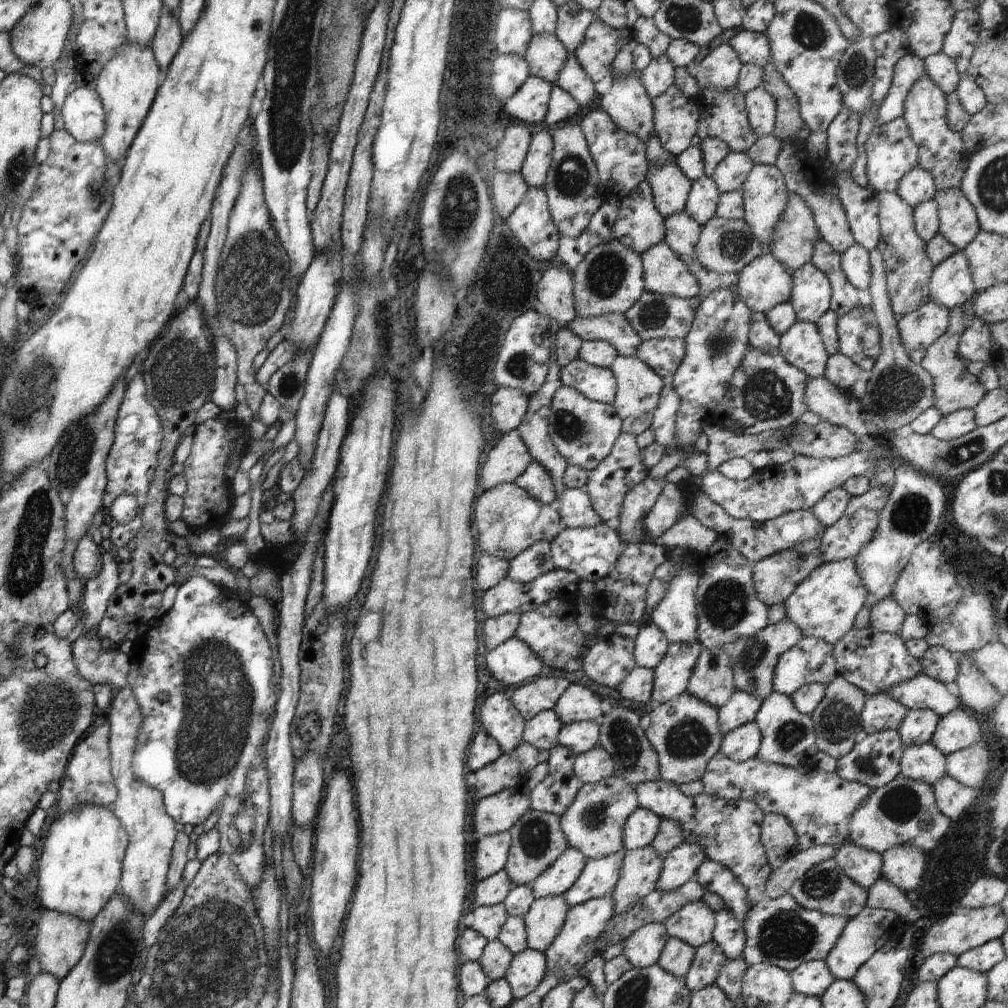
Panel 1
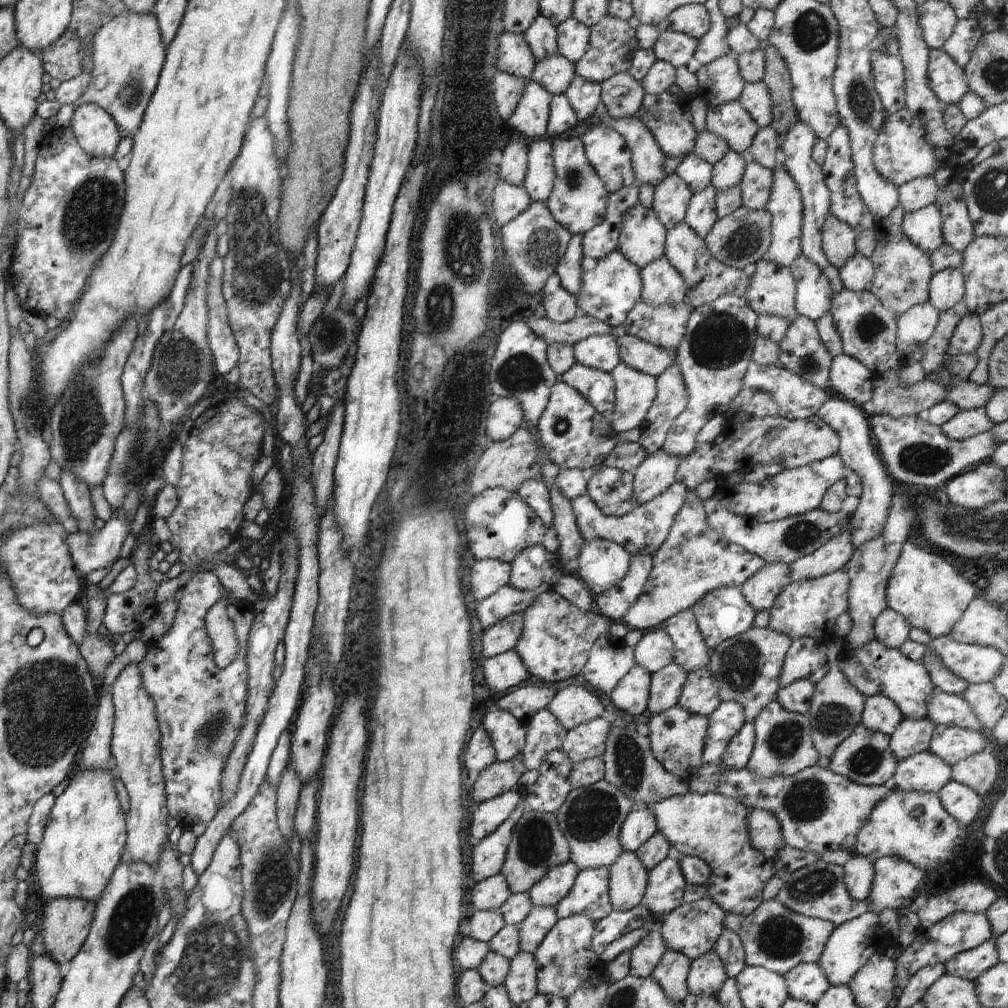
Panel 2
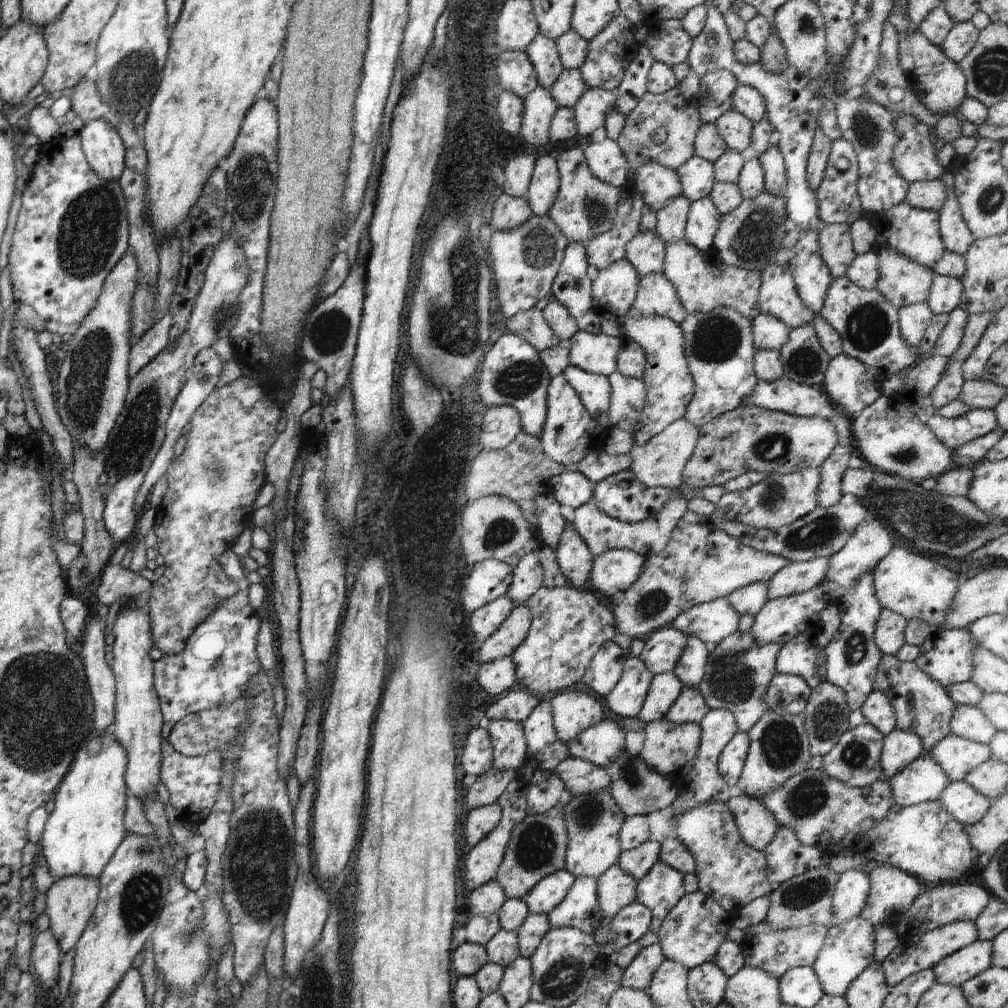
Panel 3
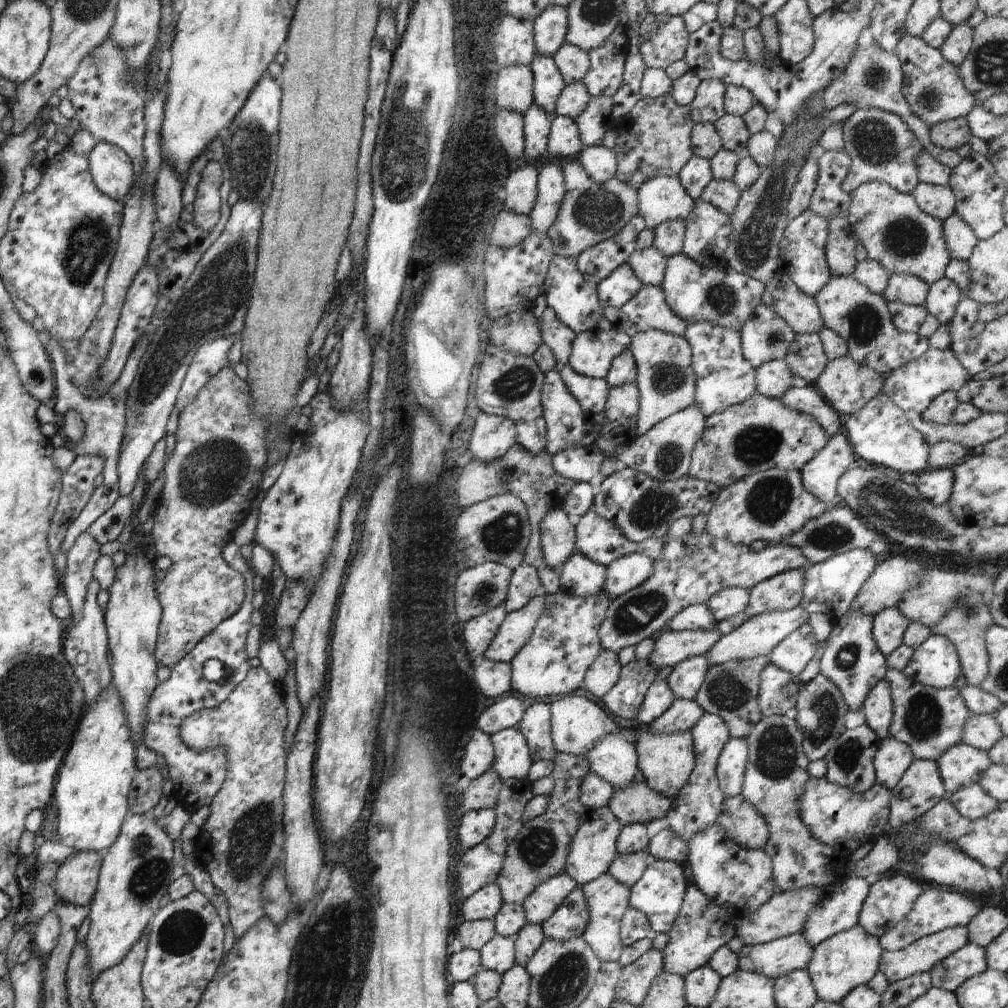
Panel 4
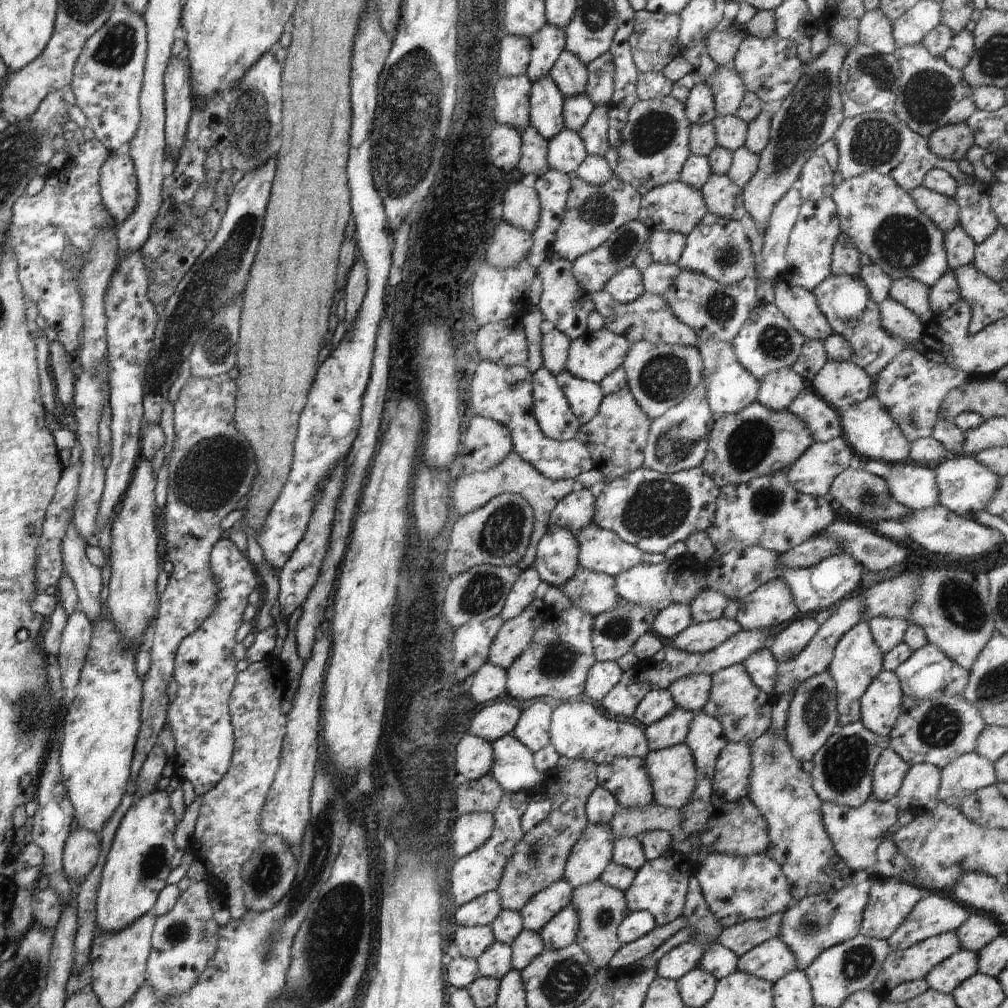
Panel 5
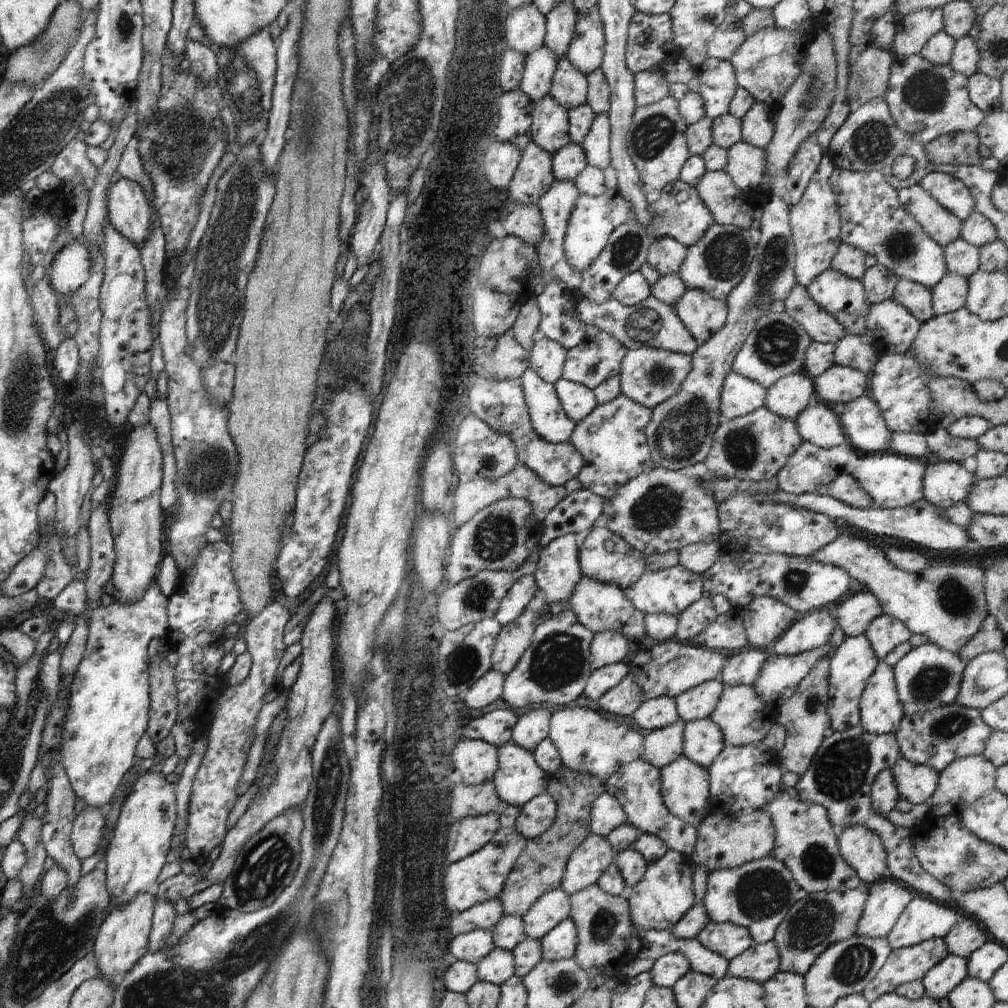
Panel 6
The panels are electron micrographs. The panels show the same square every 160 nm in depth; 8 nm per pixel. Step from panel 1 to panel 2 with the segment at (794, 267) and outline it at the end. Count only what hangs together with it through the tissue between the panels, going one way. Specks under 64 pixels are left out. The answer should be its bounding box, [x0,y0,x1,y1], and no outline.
[766,167,802,267]

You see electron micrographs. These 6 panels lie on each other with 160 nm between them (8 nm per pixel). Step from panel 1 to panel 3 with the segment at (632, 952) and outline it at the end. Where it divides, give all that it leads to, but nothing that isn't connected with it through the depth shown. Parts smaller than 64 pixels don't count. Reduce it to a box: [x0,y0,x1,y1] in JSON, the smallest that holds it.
[621,945,665,990]

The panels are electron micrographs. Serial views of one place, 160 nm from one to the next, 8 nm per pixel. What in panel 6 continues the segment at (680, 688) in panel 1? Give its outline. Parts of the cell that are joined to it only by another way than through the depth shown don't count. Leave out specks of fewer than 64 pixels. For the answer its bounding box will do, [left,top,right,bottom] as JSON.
[631,697,681,734]

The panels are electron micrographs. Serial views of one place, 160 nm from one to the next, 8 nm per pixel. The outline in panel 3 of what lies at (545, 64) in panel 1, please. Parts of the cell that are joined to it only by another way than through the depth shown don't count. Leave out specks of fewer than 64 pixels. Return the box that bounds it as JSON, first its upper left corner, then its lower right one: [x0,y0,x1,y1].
[550,69,586,109]

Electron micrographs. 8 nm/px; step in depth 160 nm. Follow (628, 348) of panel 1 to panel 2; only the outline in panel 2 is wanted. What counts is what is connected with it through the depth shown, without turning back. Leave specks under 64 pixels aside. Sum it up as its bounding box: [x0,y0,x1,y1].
[526,314,613,345]

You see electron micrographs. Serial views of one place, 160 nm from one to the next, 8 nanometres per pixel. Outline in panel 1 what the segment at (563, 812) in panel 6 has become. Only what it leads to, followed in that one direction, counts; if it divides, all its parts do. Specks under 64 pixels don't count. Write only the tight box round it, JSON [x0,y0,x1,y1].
[504,809,569,886]

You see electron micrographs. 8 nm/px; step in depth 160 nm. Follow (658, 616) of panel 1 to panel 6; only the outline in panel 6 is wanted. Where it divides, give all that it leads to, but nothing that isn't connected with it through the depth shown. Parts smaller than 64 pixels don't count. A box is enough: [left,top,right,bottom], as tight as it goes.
[674,679,723,722]

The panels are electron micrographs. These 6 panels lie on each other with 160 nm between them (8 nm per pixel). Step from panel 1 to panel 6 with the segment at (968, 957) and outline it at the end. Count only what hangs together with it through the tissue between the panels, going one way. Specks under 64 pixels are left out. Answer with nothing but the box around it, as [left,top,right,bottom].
[921,954,967,1001]

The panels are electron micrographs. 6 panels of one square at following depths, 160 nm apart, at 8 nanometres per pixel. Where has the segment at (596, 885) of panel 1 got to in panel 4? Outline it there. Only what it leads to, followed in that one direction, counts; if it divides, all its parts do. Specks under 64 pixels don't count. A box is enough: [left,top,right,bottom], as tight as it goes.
[541,885,590,941]

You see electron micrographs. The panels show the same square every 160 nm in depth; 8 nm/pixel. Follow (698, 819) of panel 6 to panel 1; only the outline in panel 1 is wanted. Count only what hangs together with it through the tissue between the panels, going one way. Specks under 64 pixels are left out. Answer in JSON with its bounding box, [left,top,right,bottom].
[645,693,723,785]

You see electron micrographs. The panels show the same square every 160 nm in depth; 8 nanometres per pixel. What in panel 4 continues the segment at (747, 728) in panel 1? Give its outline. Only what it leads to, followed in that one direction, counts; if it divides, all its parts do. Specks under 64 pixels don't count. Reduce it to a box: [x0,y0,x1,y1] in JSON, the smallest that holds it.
[716,739,748,798]

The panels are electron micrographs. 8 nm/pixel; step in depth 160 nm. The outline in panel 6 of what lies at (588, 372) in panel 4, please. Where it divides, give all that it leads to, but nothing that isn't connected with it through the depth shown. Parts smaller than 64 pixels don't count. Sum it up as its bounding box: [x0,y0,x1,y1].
[563,331,629,390]

